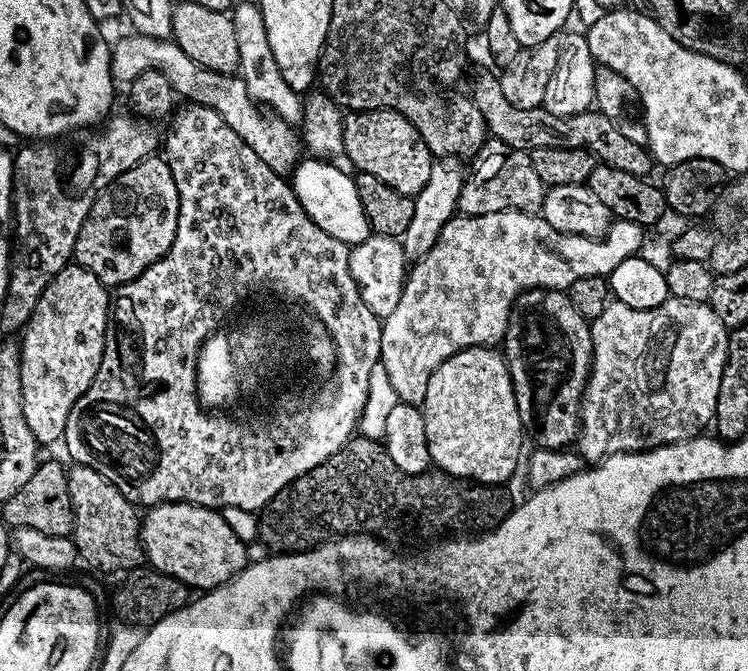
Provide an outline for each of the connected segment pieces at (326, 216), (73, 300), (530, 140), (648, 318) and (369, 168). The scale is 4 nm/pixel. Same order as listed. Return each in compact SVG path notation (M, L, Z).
M304 158L296 165L290 176L290 183L294 194L298 198L298 202L302 206L302 210L306 210L306 214L316 225L322 230L326 230L326 234L330 234L330 238L338 238L338 242L347 244L360 244L368 235L370 229L368 219L366 218L366 210L362 210L362 202L358 198L358 186L355 179L351 175L347 176L340 168L335 168L335 163L329 162L324 158Z
M70 262L62 270L58 270L46 290L42 290L42 298L38 298L38 306L34 306L34 314L24 325L18 340L22 414L26 418L26 426L30 426L30 434L34 434L37 445L52 444L55 440L56 443L63 441L66 418L70 418L70 410L74 410L78 398L86 394L90 382L94 382L94 374L98 374L109 319L109 289L80 264Z
M480 70L472 80L470 95L474 106L482 110L487 131L493 137L506 142L509 148L523 148L531 154L536 148L585 148L595 154L597 161L608 164L614 170L626 170L626 174L647 177L654 168L654 161L645 145L630 142L623 127L617 121L606 118L599 110L579 112L573 116L555 116L542 106L523 109L508 102L502 94L500 77L495 71Z
M669 298L662 302L662 306L654 306L650 310L634 310L625 304L609 302L606 310L602 310L602 314L598 314L598 318L591 321L590 327L592 330L592 366L588 369L584 397L580 399L580 434L578 437L578 451L585 461L599 462L619 452L651 452L653 448L677 444L680 440L694 440L707 429L704 428L707 424L709 427L715 421L718 386L722 386L730 332L720 321L718 314L714 314L711 304Z
M389 108L348 112L344 117L342 138L344 156L353 164L356 172L374 174L374 178L382 178L386 186L394 186L398 194L413 198L420 193L422 186L426 186L434 157L422 134L414 130L412 123L402 113Z

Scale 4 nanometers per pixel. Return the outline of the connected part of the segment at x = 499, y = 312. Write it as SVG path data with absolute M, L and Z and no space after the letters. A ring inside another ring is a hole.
M495 212L481 216L457 214L438 234L438 242L426 258L415 261L404 281L402 298L394 314L382 320L382 350L380 365L390 377L397 401L423 405L426 382L430 374L454 354L467 348L496 346L501 343L508 329L508 319L520 293L529 288L555 288L566 290L578 278L608 277L626 258L637 255L644 244L645 229L629 220L616 220L612 227L597 238L579 236L554 230L543 215L530 212Z

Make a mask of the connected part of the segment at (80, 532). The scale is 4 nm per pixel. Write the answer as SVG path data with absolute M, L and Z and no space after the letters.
M73 463L67 469L68 489L72 503L72 534L71 539L76 544L76 554L81 561L85 560L92 568L101 568L104 572L131 573L145 563L144 543L140 540L141 517L137 505L127 496L122 495L98 470L90 470L88 464Z

